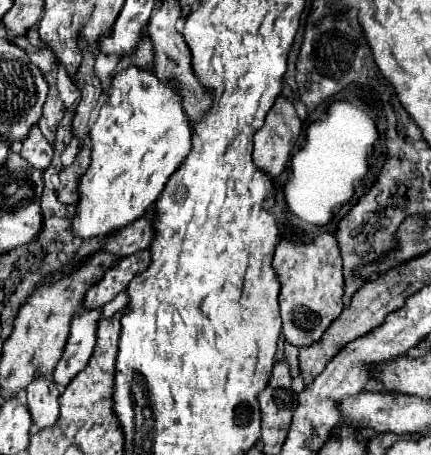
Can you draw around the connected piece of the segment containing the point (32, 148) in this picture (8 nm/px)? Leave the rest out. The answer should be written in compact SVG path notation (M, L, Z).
M34 125L34 127L30 129L30 133L28 133L28 137L24 139L20 155L22 155L32 167L36 167L36 169L40 169L40 171L44 171L44 169L50 165L52 155L54 155L54 149L52 149L52 145L46 141L46 137L44 137L42 131L38 129L38 125Z

